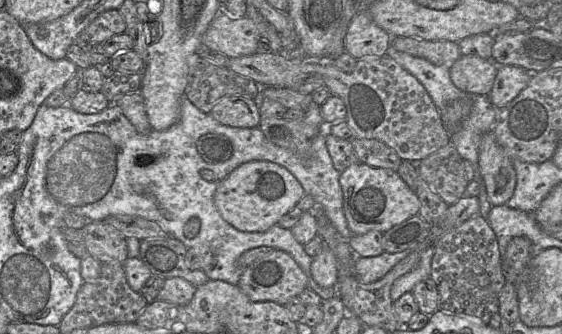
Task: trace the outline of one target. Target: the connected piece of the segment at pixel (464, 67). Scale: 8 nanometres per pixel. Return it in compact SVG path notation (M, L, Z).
M461 55L450 67L450 79L468 95L489 95L498 65L478 56Z

